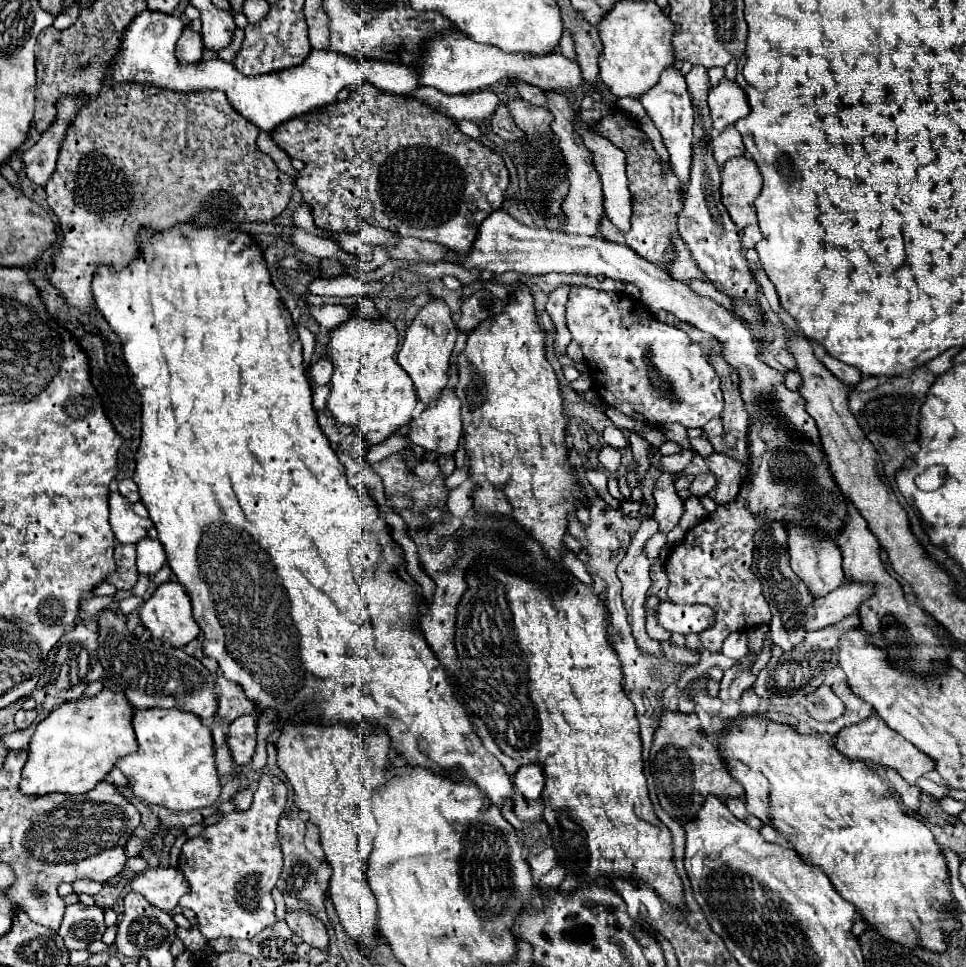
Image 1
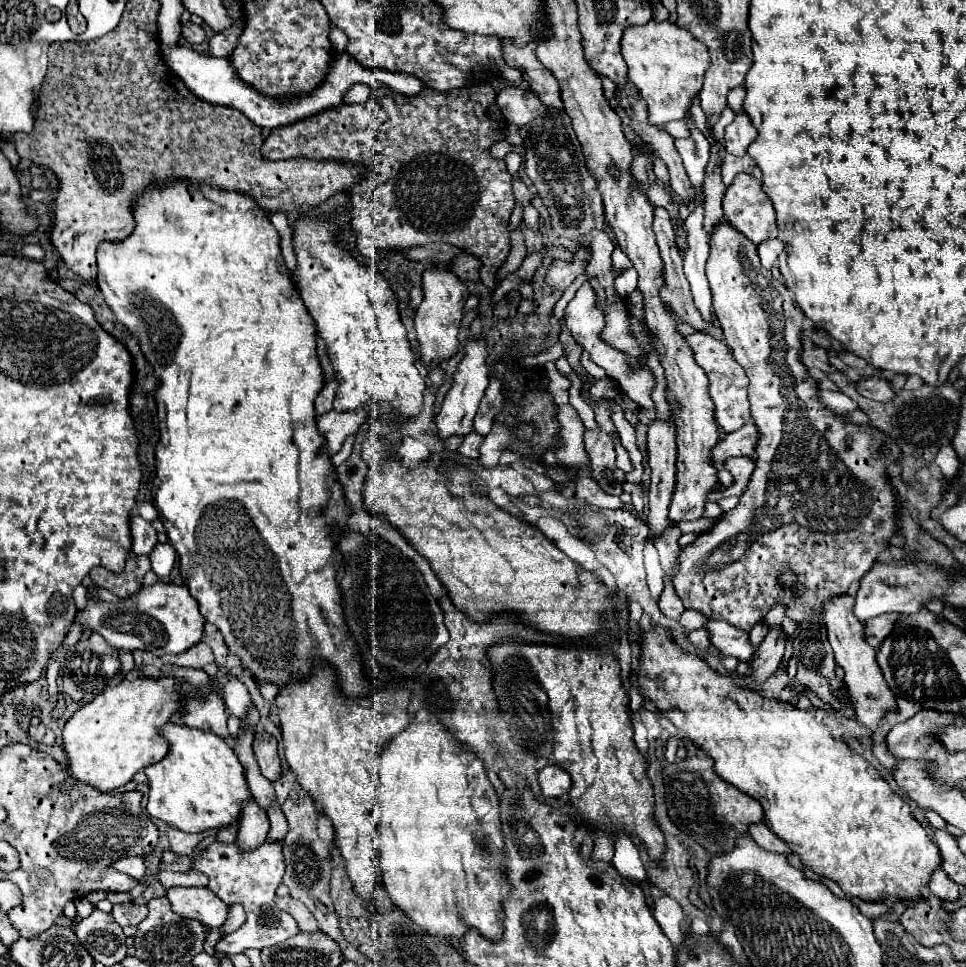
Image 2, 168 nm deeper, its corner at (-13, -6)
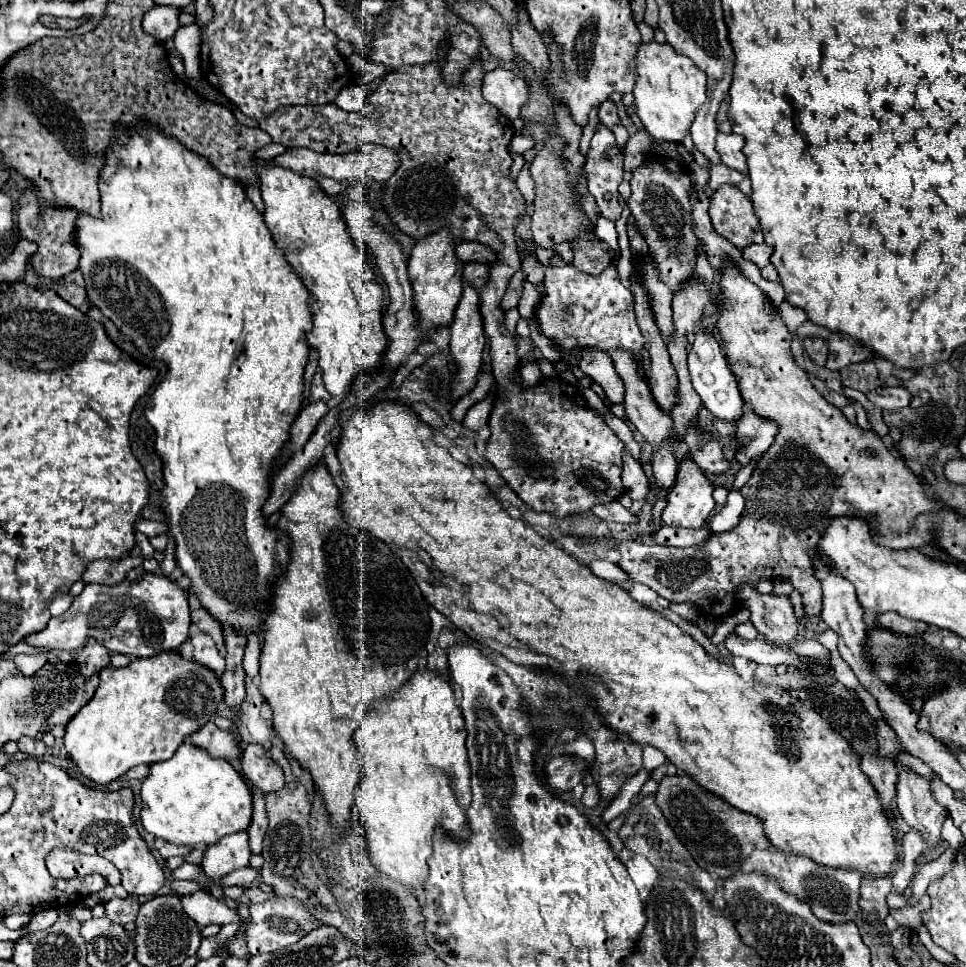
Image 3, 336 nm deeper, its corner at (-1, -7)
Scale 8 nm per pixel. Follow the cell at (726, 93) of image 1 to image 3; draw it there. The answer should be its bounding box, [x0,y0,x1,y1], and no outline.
[717,134,747,176]

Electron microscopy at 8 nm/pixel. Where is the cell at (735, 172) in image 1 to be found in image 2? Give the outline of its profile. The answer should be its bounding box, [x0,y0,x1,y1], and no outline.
[723,173,777,245]

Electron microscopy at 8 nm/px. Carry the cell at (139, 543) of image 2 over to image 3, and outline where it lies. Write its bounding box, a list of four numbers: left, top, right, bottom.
[129,532,155,558]

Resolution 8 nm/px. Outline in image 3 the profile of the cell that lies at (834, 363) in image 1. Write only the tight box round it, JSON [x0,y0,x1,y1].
[867,386,913,412]

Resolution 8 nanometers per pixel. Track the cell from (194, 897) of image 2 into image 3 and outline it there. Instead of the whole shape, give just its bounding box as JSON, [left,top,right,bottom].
[183,892,241,926]

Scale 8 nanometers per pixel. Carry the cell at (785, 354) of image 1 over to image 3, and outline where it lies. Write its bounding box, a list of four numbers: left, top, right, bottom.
[805,338,827,366]

